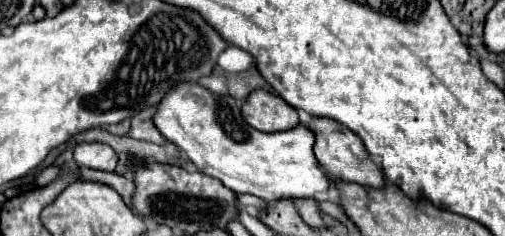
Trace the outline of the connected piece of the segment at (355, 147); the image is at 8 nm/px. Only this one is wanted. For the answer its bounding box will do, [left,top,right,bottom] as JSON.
[305,117,385,187]

